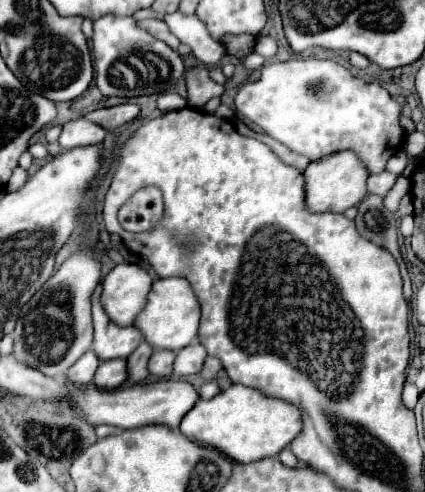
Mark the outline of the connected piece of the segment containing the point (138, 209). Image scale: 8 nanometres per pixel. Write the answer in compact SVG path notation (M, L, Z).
M146 186L128 198L128 202L118 212L118 222L124 230L130 232L144 232L150 230L160 220L162 208L162 192L156 186Z

